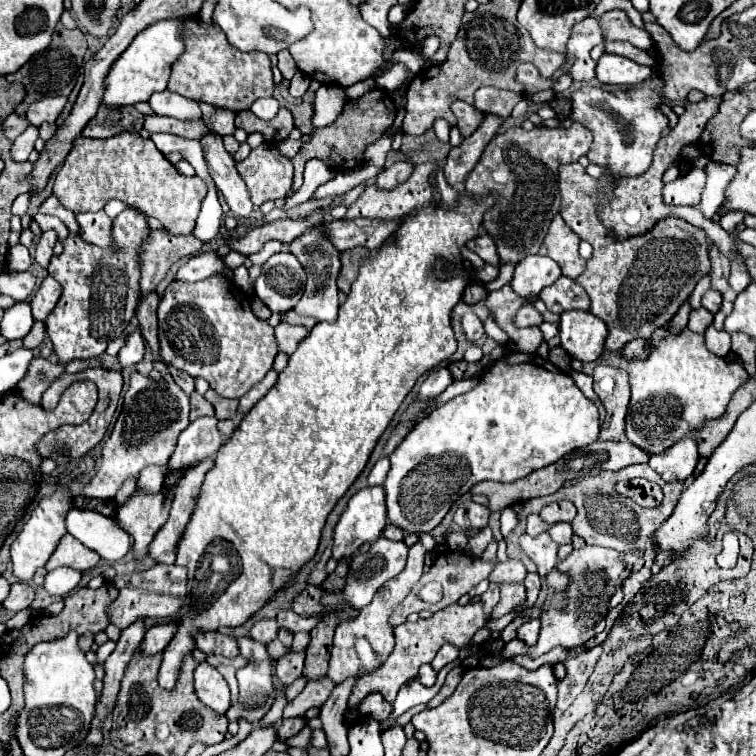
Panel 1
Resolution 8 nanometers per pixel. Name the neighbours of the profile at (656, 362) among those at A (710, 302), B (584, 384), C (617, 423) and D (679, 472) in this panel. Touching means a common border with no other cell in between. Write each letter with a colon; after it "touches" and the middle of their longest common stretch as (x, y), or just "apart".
A: apart
B: apart
C: touches (629, 403)
D: touches (671, 445)

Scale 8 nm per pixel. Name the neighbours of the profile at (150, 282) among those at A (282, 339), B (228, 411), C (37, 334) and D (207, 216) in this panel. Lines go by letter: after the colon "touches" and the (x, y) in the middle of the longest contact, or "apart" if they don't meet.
A: apart
B: apart
C: apart
D: touches (199, 239)

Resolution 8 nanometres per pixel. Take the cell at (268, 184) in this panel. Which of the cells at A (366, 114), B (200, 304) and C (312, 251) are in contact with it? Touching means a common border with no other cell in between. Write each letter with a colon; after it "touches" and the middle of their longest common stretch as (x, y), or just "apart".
A: touches (292, 175)
B: apart
C: apart

